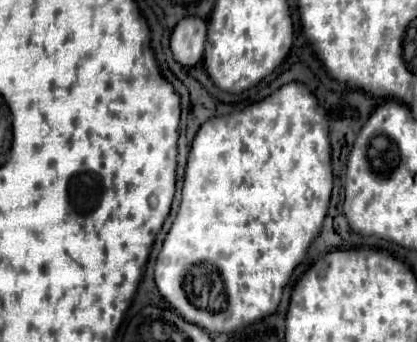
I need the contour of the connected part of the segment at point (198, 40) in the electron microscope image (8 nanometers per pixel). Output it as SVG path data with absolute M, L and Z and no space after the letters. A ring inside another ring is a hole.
M184 16L170 36L170 48L174 58L182 66L194 66L202 58L202 46L206 40L206 20L198 16Z

